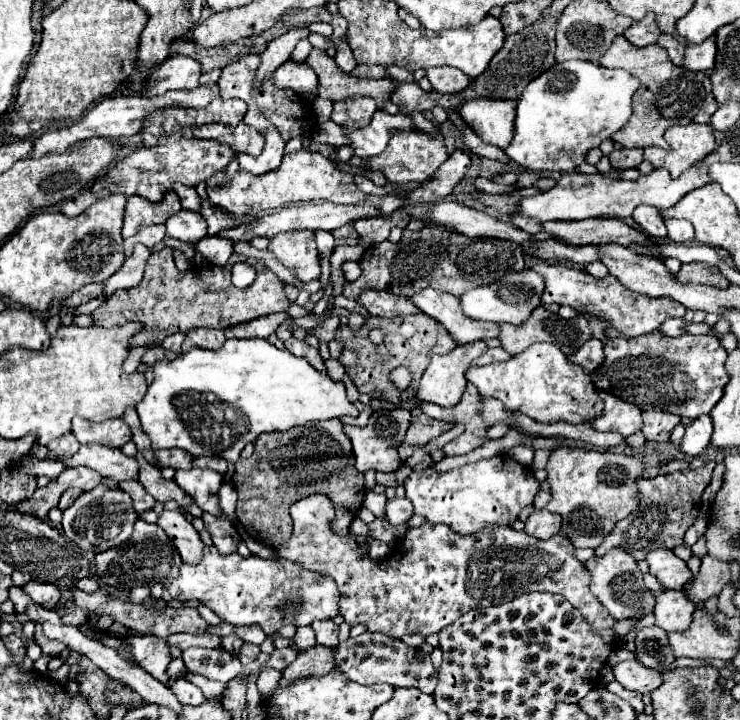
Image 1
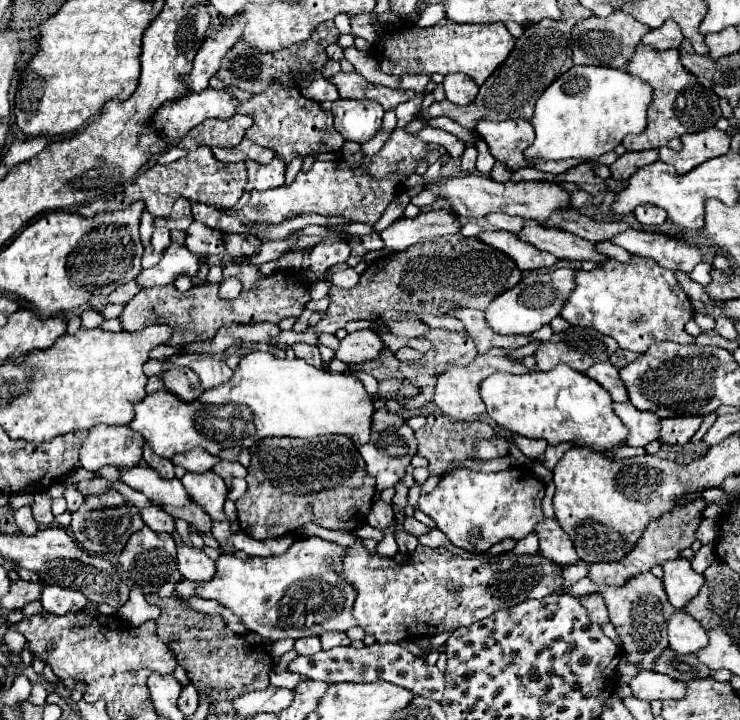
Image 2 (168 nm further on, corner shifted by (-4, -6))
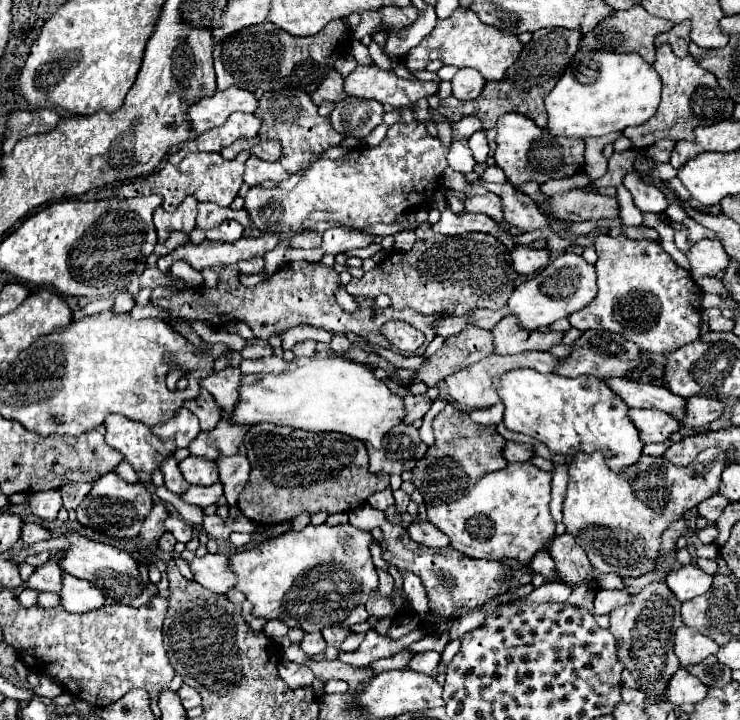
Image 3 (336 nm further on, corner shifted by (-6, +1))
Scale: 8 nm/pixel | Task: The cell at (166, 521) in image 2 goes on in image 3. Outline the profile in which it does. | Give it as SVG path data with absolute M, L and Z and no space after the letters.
M168 516L164 524L166 524L166 530L172 532L178 542L186 544L192 538L192 526L188 522L184 522L184 520L176 518L176 516Z

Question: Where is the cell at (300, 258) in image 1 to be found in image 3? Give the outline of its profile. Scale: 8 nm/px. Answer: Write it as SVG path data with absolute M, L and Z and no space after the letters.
M328 228L322 234L322 250L324 254L340 254L346 250L354 250L354 248L366 248L368 244L372 244L374 238L370 234L358 232L358 230L344 230L344 228Z

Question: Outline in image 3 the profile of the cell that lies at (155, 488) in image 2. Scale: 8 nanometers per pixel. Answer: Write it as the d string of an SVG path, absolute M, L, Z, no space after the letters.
M216 482L212 486L188 486L188 490L184 494L180 494L180 498L188 504L206 508L214 502L218 502L218 498L222 496L222 484Z

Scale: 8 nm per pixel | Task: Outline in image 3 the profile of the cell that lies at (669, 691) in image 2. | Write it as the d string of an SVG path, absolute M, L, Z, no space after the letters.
M680 668L666 686L666 700L672 704L696 704L704 694L706 686L684 668Z

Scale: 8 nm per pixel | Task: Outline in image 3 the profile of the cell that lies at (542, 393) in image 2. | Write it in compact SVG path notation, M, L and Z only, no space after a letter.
M518 368L496 376L494 386L506 408L504 426L544 442L552 452L574 456L578 450L588 454L606 450L606 460L612 470L630 466L642 454L644 444L626 414L628 406L596 376L566 378L554 372L540 374L530 368Z

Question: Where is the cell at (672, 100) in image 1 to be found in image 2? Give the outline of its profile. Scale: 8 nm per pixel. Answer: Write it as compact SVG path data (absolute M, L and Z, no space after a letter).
M638 45L632 61L626 67L628 73L638 75L640 79L648 81L654 89L654 99L648 109L648 127L640 135L628 135L622 145L626 151L644 151L644 149L658 149L658 147L670 147L670 149L682 149L680 137L684 133L696 133L714 127L716 121L722 117L720 113L720 97L698 83L698 79L684 69L680 63L680 51L678 49L666 49L658 51L648 45Z

